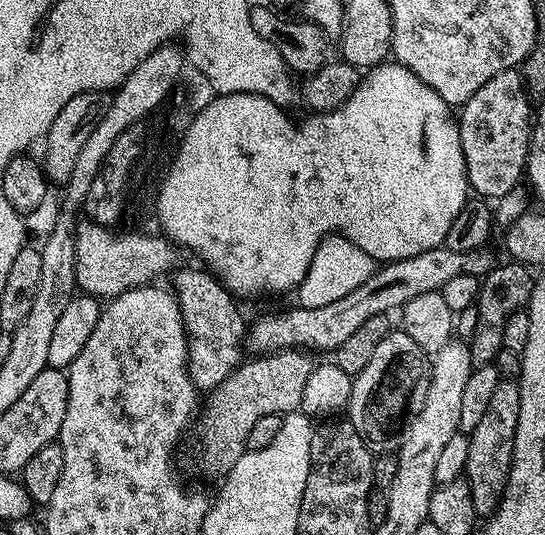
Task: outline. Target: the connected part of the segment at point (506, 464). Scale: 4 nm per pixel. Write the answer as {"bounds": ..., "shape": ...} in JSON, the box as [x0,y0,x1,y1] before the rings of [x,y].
{"bounds":[464,378,522,517],"shape":[[[501,378],[500,384],[490,397],[486,413],[468,435],[470,457],[466,457],[464,475],[470,485],[470,493],[474,497],[474,509],[477,516],[491,517],[500,507],[514,457],[514,433],[518,429],[518,405],[522,405],[519,382],[515,378]]]}

